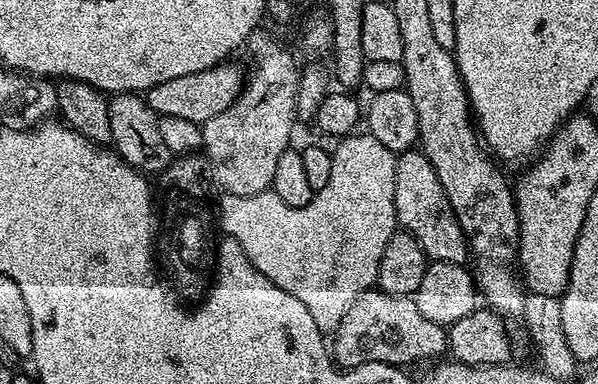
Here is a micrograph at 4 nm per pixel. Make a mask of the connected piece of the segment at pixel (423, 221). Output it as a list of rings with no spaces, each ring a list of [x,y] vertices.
[[[409,150],[401,152],[396,157],[396,169],[394,170],[394,210],[396,211],[396,223],[403,231],[411,236],[422,246],[432,262],[454,262],[464,264],[469,259],[468,239],[464,237],[462,226],[442,190],[442,182],[438,182],[438,174],[430,166],[423,151]]]

